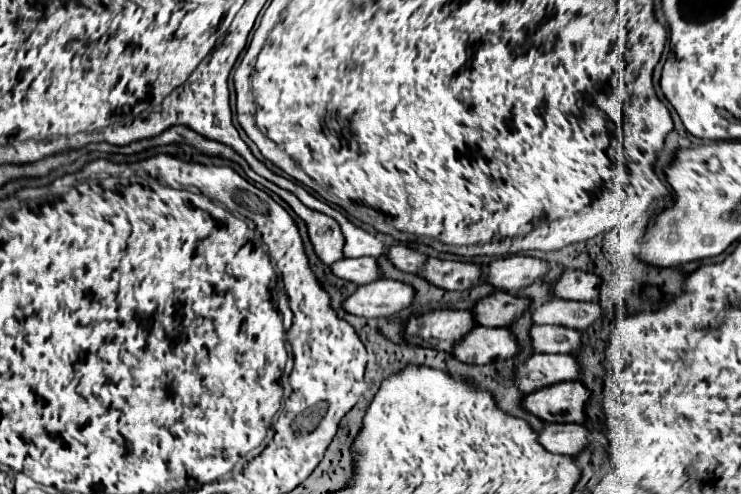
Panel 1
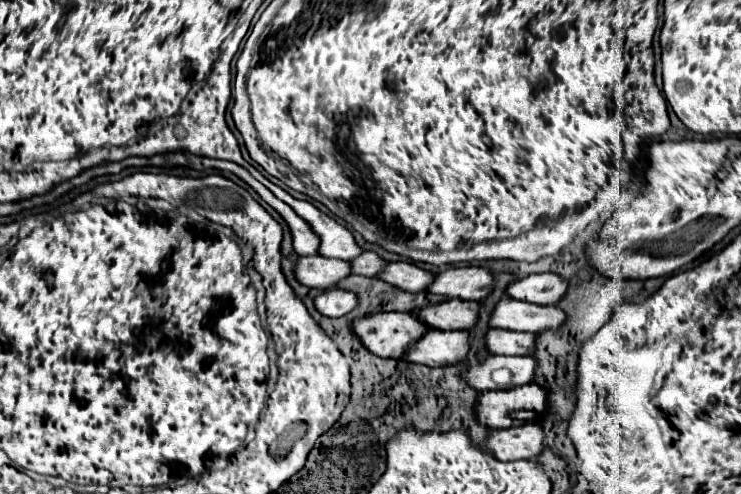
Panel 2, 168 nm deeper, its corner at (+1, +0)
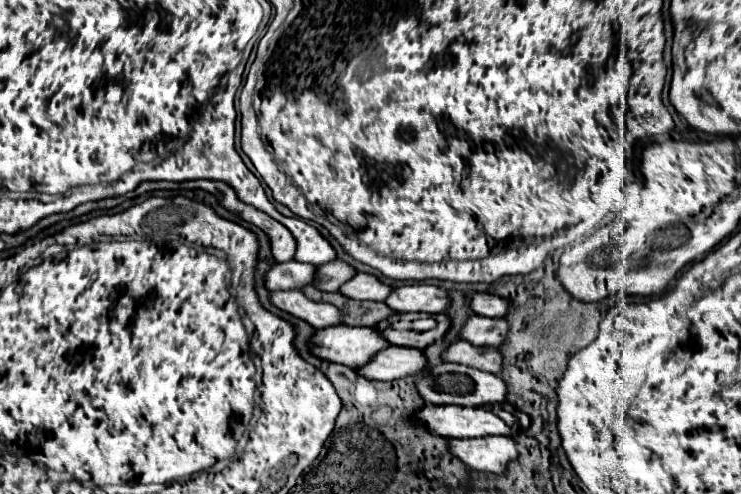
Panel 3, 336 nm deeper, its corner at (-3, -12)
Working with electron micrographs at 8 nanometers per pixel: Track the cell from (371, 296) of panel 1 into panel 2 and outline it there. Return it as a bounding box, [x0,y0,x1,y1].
[315,288,359,318]

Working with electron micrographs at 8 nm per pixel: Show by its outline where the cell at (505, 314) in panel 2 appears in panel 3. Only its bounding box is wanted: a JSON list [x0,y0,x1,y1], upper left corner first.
[459,316,509,346]

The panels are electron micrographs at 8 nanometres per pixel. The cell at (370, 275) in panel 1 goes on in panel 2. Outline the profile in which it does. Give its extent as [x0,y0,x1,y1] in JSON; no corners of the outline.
[295,256,351,288]

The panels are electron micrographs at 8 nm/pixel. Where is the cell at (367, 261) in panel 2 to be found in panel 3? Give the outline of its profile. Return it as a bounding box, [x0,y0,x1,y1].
[313,260,355,292]

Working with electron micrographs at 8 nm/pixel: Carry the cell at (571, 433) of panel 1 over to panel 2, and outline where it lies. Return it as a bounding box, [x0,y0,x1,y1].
[485,424,545,460]

